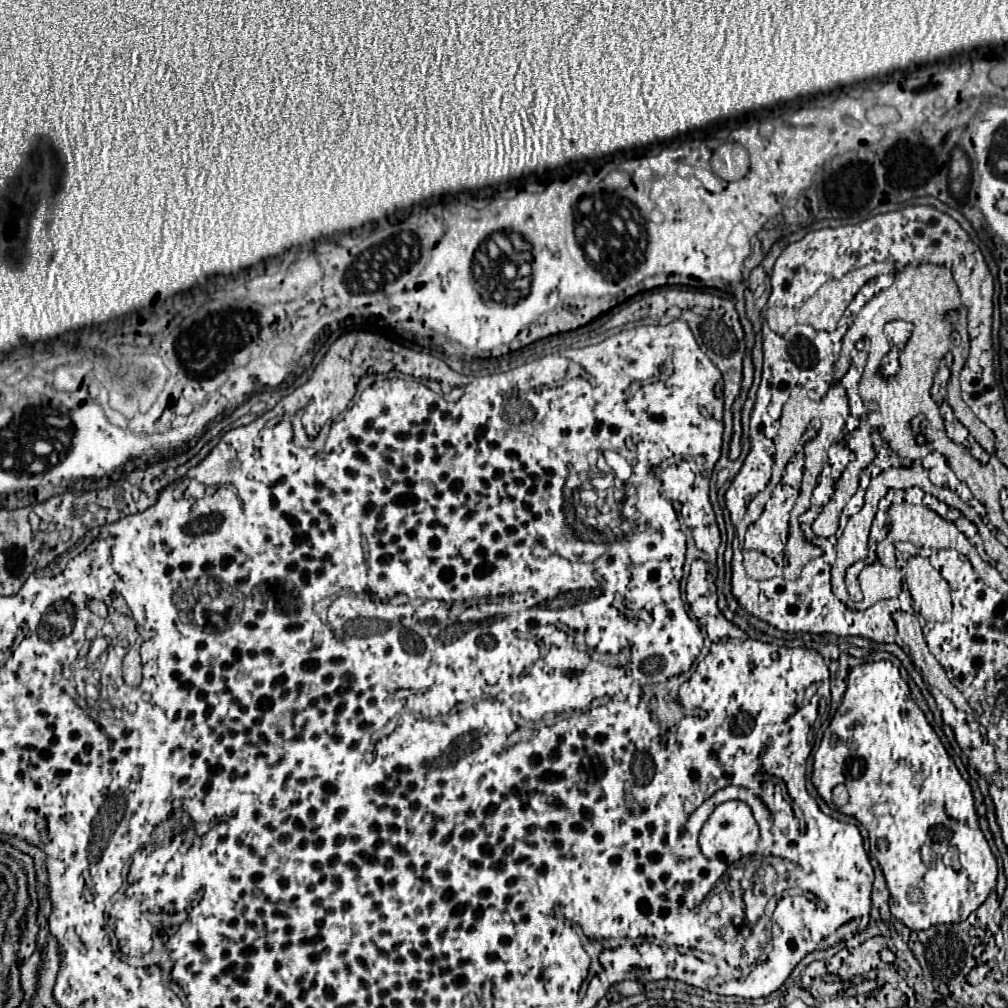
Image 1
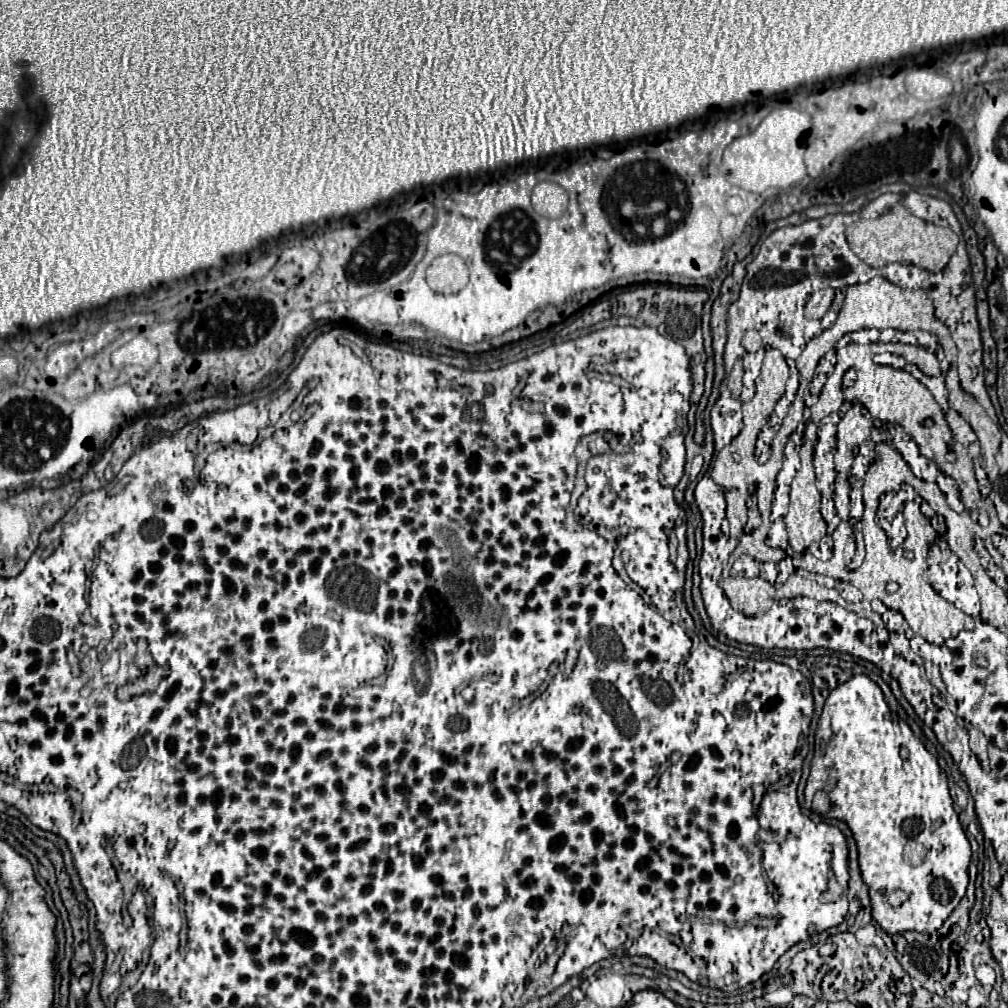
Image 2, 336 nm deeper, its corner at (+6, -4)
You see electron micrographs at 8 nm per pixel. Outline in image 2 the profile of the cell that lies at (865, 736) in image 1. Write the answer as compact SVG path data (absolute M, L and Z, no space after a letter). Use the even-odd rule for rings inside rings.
M865 674L853 676L845 684L839 684L825 702L815 732L815 756L811 760L811 774L805 786L807 806L811 806L813 794L819 788L831 794L829 818L845 820L855 836L861 874L871 894L873 920L881 926L881 930L887 934L899 934L907 930L939 930L965 896L969 884L971 846L953 810L947 774L939 768L937 758L927 752L923 742L913 736L907 722L889 708L881 688ZM893 888L907 892L907 902L891 906L887 898Z

